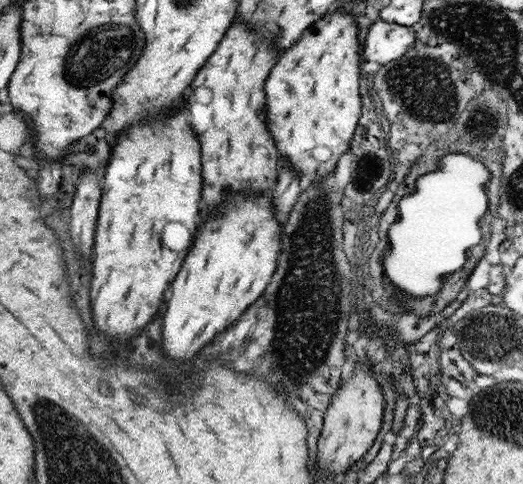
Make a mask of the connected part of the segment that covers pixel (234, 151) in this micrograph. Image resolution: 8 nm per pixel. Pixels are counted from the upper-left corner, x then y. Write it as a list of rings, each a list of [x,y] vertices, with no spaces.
[[[234,19],[228,31],[219,41],[213,54],[195,75],[186,90],[185,102],[189,111],[189,122],[196,139],[200,142],[202,152],[202,195],[200,214],[202,220],[211,215],[222,215],[222,208],[235,195],[247,193],[252,197],[260,195],[267,189],[272,190],[278,175],[277,148],[265,120],[266,96],[265,82],[280,57],[277,47],[266,40],[265,32],[257,27],[250,27],[243,21]]]

